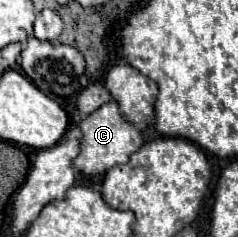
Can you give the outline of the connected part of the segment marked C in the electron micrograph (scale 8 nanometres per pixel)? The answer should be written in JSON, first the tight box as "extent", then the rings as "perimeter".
{"extent":[75,100,145,174],"perimeter":[[[115,100],[107,102],[99,110],[95,110],[87,120],[79,124],[79,130],[83,132],[81,138],[81,154],[75,160],[75,168],[83,174],[105,174],[109,168],[117,164],[125,164],[133,152],[137,152],[145,144],[143,132],[137,128],[137,124],[123,118],[119,112],[119,106]]]}

